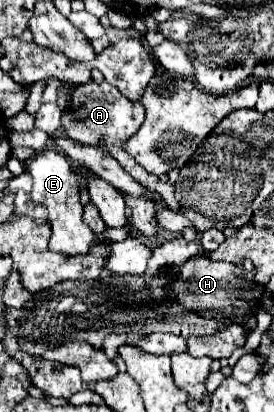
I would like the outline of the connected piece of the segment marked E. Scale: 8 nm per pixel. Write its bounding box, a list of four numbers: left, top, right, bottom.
[27,151,129,257]

